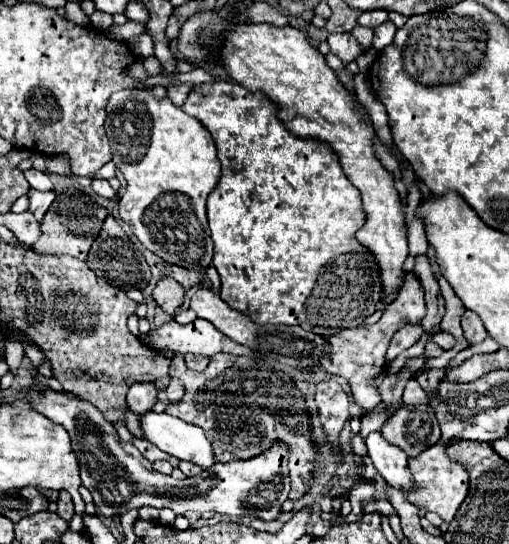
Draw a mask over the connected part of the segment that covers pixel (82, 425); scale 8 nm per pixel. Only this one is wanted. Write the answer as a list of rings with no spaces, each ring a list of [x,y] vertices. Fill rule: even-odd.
[[[31,385],[29,401],[35,411],[49,417],[53,423],[63,425],[73,443],[75,457],[81,467],[81,481],[91,491],[97,511],[103,517],[119,517],[129,509],[139,509],[151,503],[151,507],[169,507],[177,515],[185,515],[189,511],[203,513],[215,511],[223,515],[253,515],[265,521],[271,521],[279,515],[285,495],[289,493],[289,445],[283,441],[271,443],[267,451],[253,459],[245,461],[229,461],[217,463],[213,469],[203,471],[195,477],[187,477],[183,481],[173,481],[173,477],[165,477],[155,473],[151,463],[135,449],[131,443],[123,443],[115,431],[115,427],[103,417],[103,413],[87,401],[69,399],[59,391],[47,389],[45,393],[37,393],[37,385]]]

